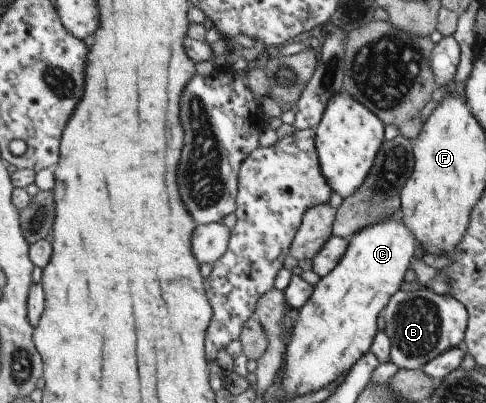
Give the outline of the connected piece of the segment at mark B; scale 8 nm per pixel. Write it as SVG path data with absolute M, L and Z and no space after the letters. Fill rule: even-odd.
M429 286L408 292L399 290L392 296L384 313L385 332L393 344L390 362L400 369L418 370L450 348L464 345L469 327L469 312L455 296L440 295Z

